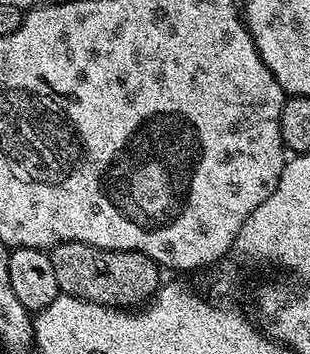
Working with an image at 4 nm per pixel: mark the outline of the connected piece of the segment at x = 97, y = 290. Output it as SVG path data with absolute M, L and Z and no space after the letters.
M58 243L49 252L61 294L105 307L138 309L151 302L160 290L160 268L144 253L100 249L87 243Z

